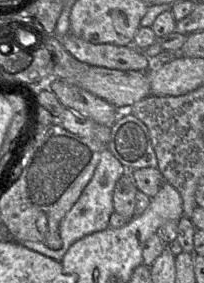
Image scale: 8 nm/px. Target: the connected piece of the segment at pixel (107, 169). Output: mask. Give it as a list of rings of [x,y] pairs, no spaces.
[[[105,148],[100,156],[100,161],[94,174],[82,191],[80,197],[72,208],[67,212],[59,224],[59,233],[62,246],[58,250],[51,249],[41,242],[24,241],[18,242],[24,247],[61,262],[69,247],[82,237],[94,232],[102,231],[109,227],[109,218],[114,212],[113,191],[119,178],[125,173],[126,168],[114,157],[108,148]]]

